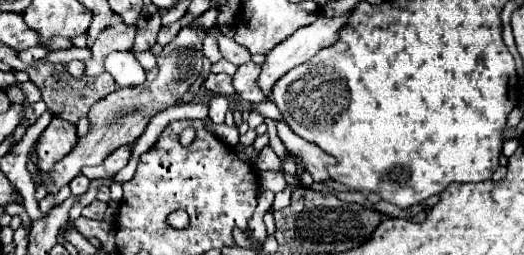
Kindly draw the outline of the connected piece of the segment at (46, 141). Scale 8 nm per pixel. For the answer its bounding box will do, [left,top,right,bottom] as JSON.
[35,117,77,171]

